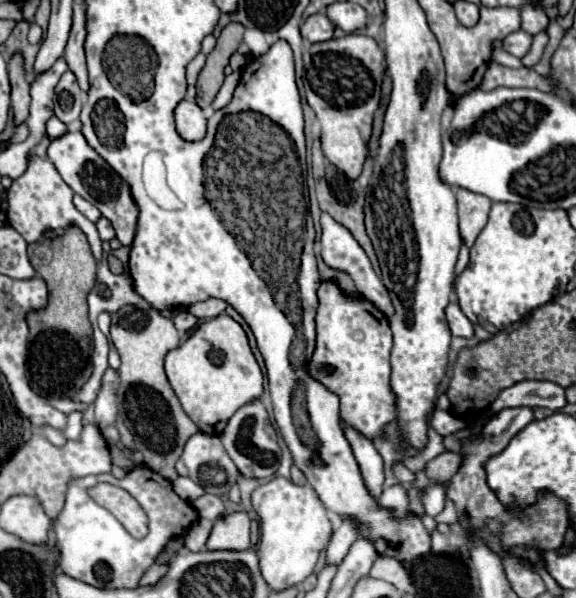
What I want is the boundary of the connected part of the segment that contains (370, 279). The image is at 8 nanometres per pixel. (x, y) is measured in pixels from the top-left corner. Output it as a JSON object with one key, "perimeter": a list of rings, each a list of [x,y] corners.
{"perimeter":[[[322,212],[322,238],[320,238],[320,242],[322,242],[322,258],[324,258],[324,262],[332,270],[344,270],[344,272],[348,272],[352,276],[358,292],[366,300],[370,300],[376,308],[380,308],[380,312],[384,312],[386,316],[392,316],[394,308],[392,308],[388,290],[384,288],[382,280],[376,276],[376,272],[374,272],[374,268],[372,268],[366,252],[360,248],[360,244],[356,244],[354,236],[342,224],[338,224],[330,214],[326,214],[326,212]]]}

